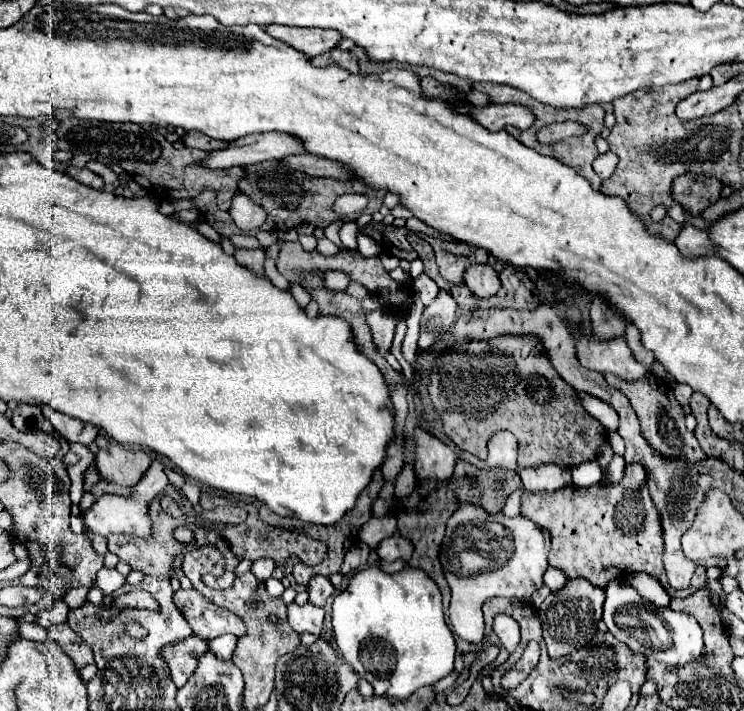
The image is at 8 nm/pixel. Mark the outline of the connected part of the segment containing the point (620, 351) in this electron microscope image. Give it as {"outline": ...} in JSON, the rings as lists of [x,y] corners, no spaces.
{"outline":[[[580,336],[576,348],[578,348],[578,360],[584,368],[596,370],[600,374],[614,374],[622,380],[638,380],[648,374],[648,370],[636,362],[632,350],[624,342],[626,338],[614,338],[606,342],[598,342],[588,336]]]}

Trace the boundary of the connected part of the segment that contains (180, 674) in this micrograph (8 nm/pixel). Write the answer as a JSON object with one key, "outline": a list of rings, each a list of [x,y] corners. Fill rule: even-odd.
{"outline":[[[194,634],[184,638],[184,642],[176,642],[176,644],[162,648],[162,660],[168,664],[172,682],[178,688],[182,688],[186,684],[186,680],[190,678],[190,674],[196,668],[198,654],[202,654],[206,650],[208,650],[208,642]]]}

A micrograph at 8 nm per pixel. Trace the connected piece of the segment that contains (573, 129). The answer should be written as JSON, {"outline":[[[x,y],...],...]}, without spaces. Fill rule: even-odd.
{"outline":[[[560,122],[560,124],[550,124],[538,132],[540,142],[558,142],[568,136],[578,136],[584,132],[584,126],[576,122]]]}

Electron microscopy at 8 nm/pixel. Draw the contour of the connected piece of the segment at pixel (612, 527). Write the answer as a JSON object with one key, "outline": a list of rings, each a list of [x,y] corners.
{"outline":[[[640,462],[626,464],[624,478],[618,484],[576,488],[566,486],[552,494],[522,494],[522,516],[548,530],[552,536],[550,566],[562,568],[568,578],[584,576],[594,586],[606,588],[606,582],[632,572],[648,572],[666,588],[670,596],[686,598],[688,594],[706,586],[706,570],[694,572],[686,590],[674,590],[666,582],[662,566],[662,524],[658,508],[650,498],[646,486],[646,468]]]}

